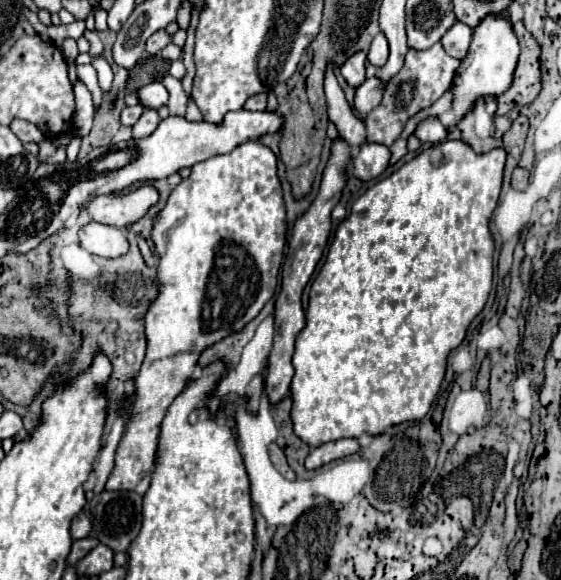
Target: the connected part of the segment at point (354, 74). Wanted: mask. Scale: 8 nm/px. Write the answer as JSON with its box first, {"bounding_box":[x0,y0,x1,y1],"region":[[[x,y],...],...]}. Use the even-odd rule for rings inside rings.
{"bounding_box":[341,51,367,87],"region":[[[355,51],[343,65],[341,65],[341,75],[345,81],[353,87],[359,87],[365,81],[365,61],[367,53],[365,51]]]}

